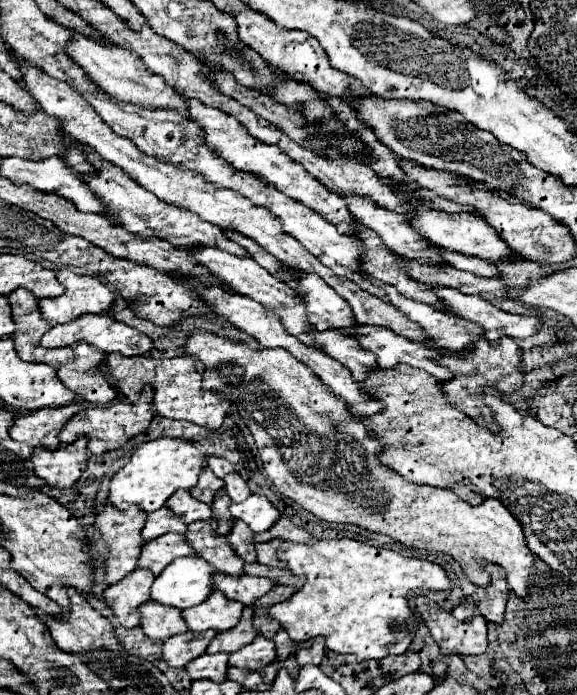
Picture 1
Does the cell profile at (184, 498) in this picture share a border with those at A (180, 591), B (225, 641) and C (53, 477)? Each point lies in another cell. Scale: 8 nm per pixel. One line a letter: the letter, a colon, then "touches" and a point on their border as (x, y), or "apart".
A: apart
B: apart
C: apart

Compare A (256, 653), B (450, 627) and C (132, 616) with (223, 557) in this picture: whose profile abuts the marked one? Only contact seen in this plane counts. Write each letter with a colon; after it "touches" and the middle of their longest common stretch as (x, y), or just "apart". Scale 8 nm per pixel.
A: apart
B: apart
C: apart

